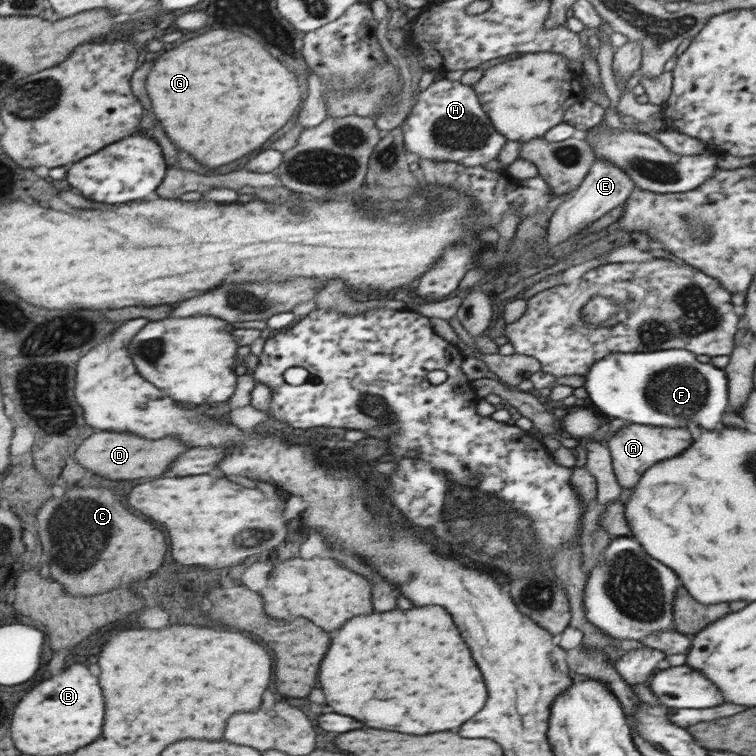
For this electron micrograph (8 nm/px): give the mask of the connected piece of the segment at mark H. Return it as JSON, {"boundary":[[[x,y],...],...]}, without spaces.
{"boundary":[[[444,75],[419,94],[416,105],[400,128],[410,157],[450,161],[464,167],[484,167],[490,160],[497,159],[506,144],[506,137],[494,128],[473,86],[449,81]]]}

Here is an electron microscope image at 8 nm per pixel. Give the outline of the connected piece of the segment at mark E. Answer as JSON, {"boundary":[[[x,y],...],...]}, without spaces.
{"boundary":[[[598,158],[590,167],[580,186],[573,190],[550,217],[546,240],[550,245],[564,242],[572,234],[580,233],[586,226],[604,216],[617,206],[624,205],[634,189],[634,182],[623,170]]]}

